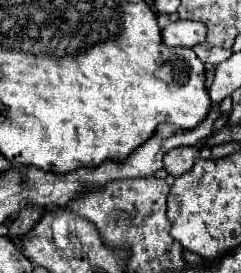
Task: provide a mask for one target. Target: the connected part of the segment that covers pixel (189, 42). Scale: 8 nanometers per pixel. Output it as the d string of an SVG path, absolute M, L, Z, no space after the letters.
M178 20L168 24L162 30L162 40L166 46L196 46L204 42L206 38L206 26L202 22L192 22L192 20Z

